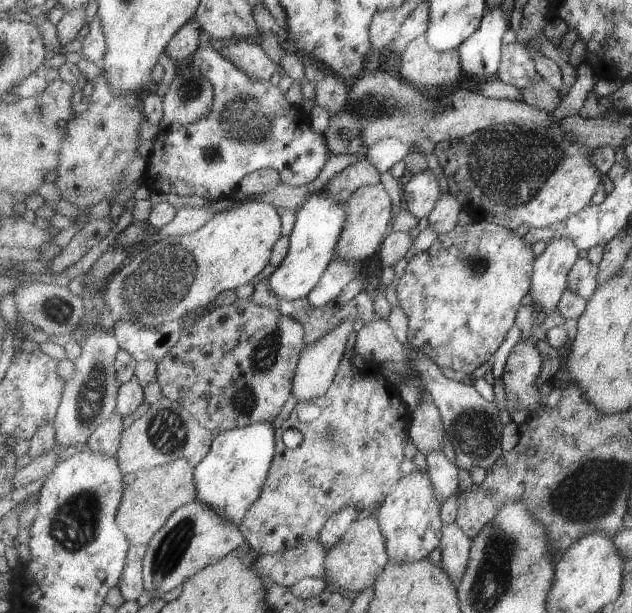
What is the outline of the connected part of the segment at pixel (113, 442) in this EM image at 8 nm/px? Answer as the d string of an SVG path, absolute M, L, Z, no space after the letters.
M114 412L103 425L98 426L96 432L90 436L86 447L94 452L117 456L120 440L122 440L122 434L125 431L122 427L123 423L124 416Z

